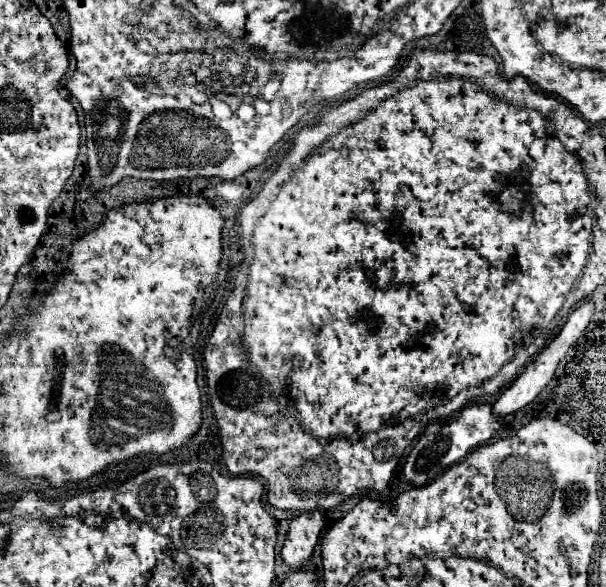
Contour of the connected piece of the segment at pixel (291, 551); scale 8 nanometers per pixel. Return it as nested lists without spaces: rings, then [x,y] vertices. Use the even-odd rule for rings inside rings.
[[[320,511],[302,513],[300,517],[296,517],[290,523],[286,543],[280,553],[284,563],[294,571],[306,567],[312,559],[312,553],[322,529],[324,529],[324,517],[320,515]]]

